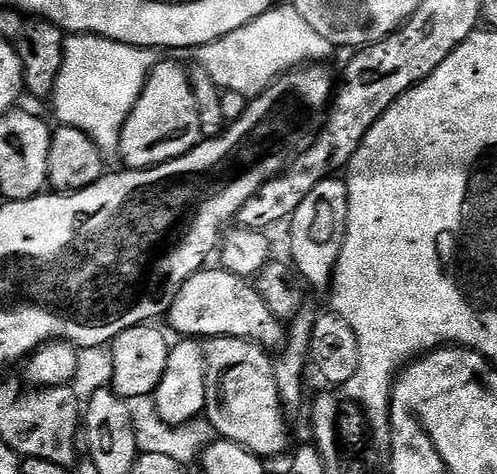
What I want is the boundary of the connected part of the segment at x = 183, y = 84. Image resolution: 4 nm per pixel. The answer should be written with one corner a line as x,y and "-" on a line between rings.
159,60
146,78
146,86
122,128
117,156
126,169
151,169
182,157
203,140
200,111
196,107
194,89
190,86
187,66

